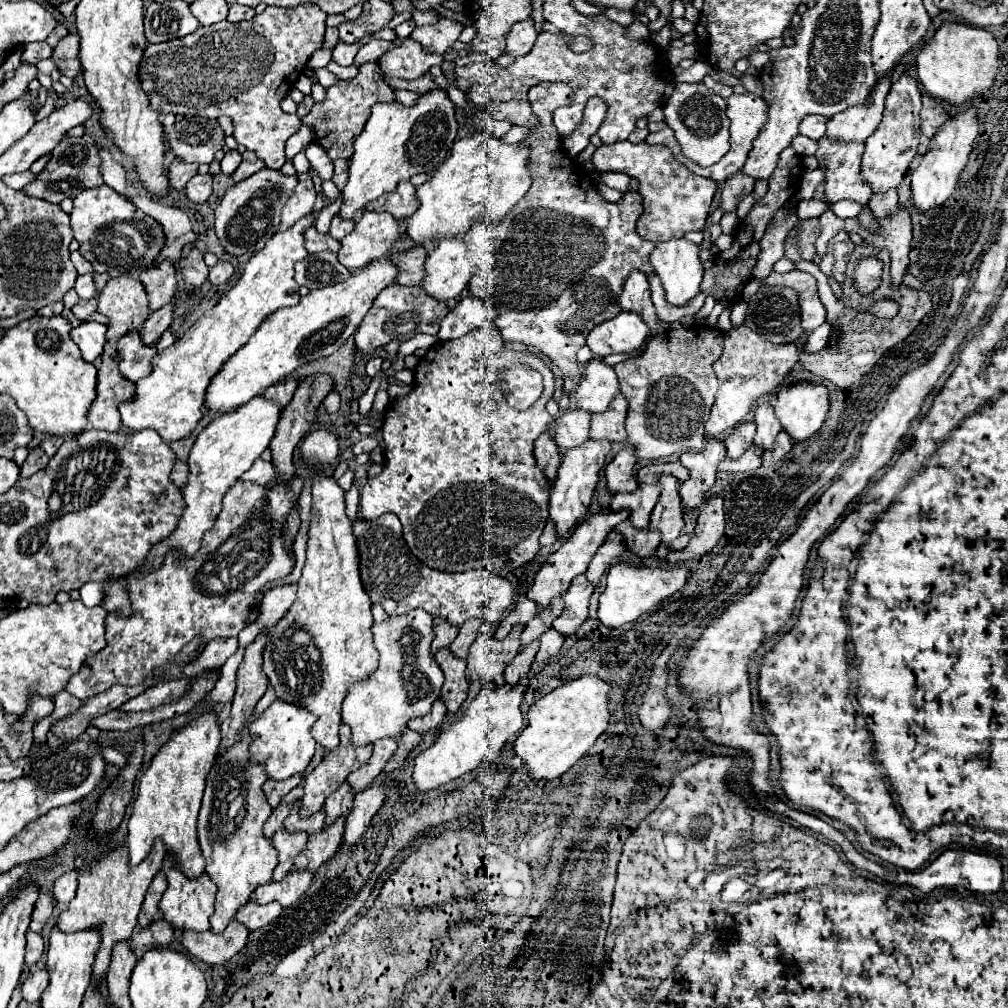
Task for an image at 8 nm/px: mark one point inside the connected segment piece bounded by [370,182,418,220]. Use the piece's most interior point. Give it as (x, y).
(401, 203)

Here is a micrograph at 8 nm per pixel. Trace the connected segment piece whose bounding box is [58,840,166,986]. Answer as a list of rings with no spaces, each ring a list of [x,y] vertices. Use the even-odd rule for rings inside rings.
[[[156,840],[150,854],[138,866],[130,866],[128,848],[118,846],[116,850],[108,852],[106,856],[88,860],[84,864],[84,868],[78,870],[78,892],[76,892],[74,900],[70,900],[68,910],[60,914],[58,926],[60,926],[60,930],[66,930],[66,932],[102,928],[102,944],[100,944],[100,950],[98,950],[96,962],[94,962],[94,980],[92,980],[94,986],[98,986],[100,980],[104,978],[104,974],[108,972],[112,946],[116,942],[128,940],[132,936],[132,928],[138,924],[136,916],[142,908],[144,894],[146,894],[152,878],[162,868],[164,854],[166,854],[166,848],[164,848],[162,840]]]

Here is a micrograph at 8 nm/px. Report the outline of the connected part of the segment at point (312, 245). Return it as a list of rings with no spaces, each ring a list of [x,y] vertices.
[[[308,228],[306,232],[304,232],[304,248],[308,250],[308,252],[312,252],[312,254],[316,254],[316,252],[322,252],[322,250],[332,250],[334,254],[336,254],[336,250],[340,248],[340,244],[338,244],[338,240],[334,240],[332,236],[324,236],[324,234],[320,234],[316,228]]]

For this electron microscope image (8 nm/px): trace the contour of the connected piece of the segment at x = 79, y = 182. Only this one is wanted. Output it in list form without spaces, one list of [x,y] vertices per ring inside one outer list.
[[[88,136],[62,138],[60,144],[52,150],[50,160],[46,162],[44,170],[40,174],[36,174],[34,182],[26,184],[22,188],[22,192],[28,194],[28,196],[32,196],[32,198],[42,198],[46,202],[58,204],[64,198],[74,198],[80,190],[86,190],[86,188],[94,188],[94,186],[104,184],[102,182],[102,176],[98,172],[98,166],[100,166],[98,148],[96,148],[96,144],[94,144],[92,138],[88,138]]]

